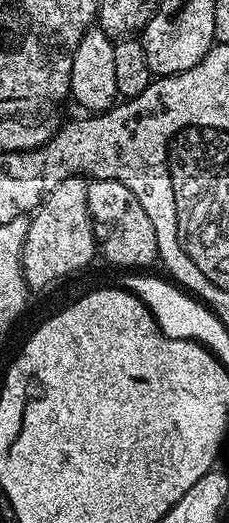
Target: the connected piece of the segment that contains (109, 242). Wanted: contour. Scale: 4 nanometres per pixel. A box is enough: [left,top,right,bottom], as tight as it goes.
[86,180,158,271]

